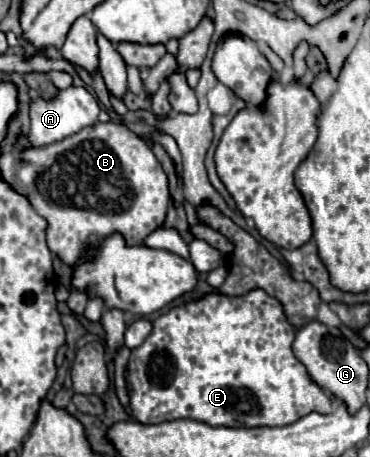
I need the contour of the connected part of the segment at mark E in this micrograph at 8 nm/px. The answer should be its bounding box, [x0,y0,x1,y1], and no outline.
[125,289,335,427]

